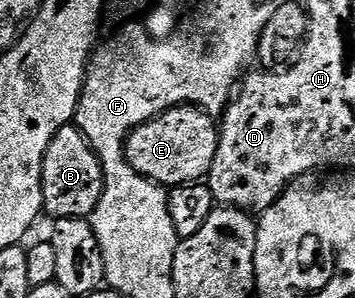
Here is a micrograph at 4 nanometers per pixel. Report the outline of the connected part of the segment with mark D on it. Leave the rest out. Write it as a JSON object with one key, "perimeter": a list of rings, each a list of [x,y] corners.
{"perimeter":[[[235,95],[231,99],[230,103],[232,110],[225,110],[228,113],[228,118],[220,118],[220,131],[218,133],[218,149],[215,152],[214,161],[211,164],[210,171],[208,173],[208,183],[215,201],[219,205],[229,206],[232,208],[241,208],[243,210],[261,210],[263,208],[269,208],[278,200],[278,196],[282,193],[282,189],[292,181],[297,180],[299,176],[305,176],[306,173],[306,98],[290,98],[290,102],[282,102],[282,104],[276,104],[276,106],[268,106],[270,110],[274,112],[256,112],[254,110],[254,116],[252,116],[252,108],[238,108],[242,104],[242,99],[238,95]]]}

